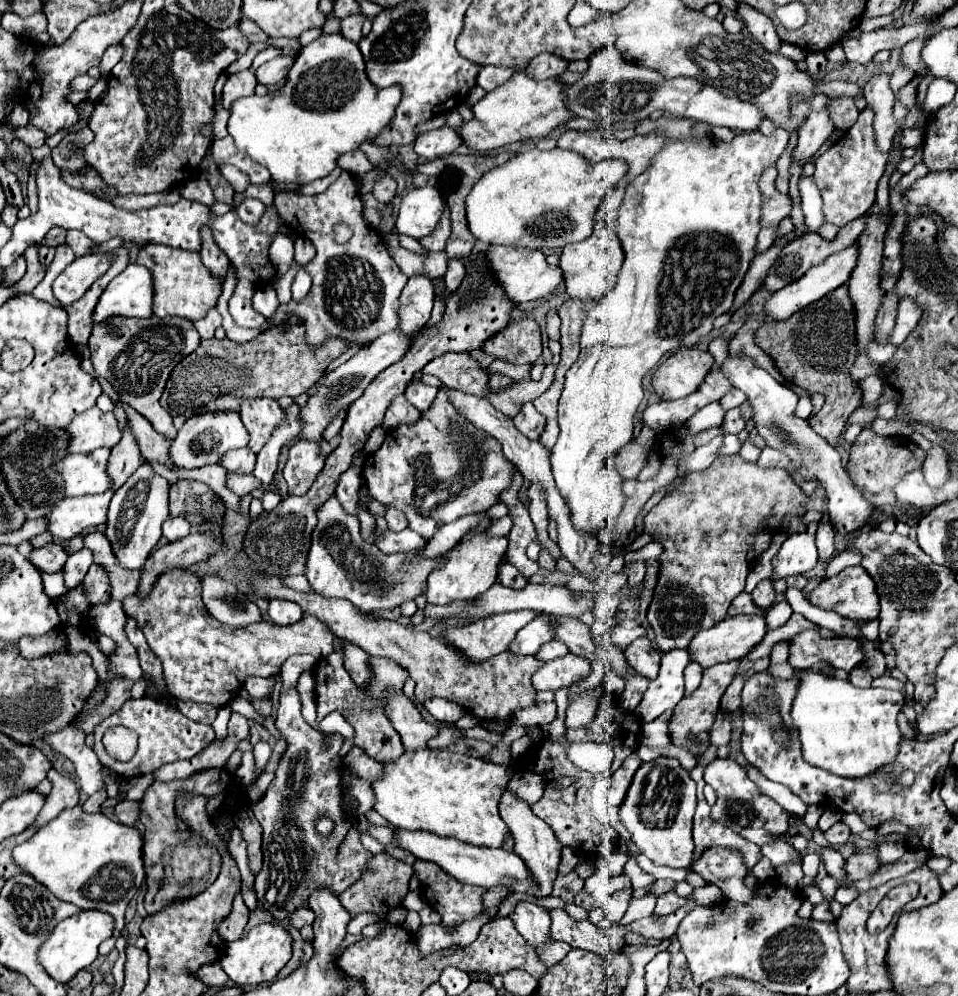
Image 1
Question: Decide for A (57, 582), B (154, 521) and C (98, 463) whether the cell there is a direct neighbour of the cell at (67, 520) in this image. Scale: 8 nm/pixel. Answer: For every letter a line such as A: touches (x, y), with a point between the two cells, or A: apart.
A: apart
B: touches (108, 506)
C: touches (88, 494)

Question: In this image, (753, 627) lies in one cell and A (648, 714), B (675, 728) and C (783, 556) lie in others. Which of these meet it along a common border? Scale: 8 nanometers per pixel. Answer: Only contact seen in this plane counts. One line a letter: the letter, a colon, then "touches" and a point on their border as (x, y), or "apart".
A: touches (690, 653)
B: touches (721, 662)
C: apart

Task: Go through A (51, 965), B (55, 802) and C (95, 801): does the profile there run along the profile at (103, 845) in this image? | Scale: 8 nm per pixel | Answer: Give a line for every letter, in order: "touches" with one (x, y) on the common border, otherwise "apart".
A: touches (103, 910)
B: touches (53, 818)
C: touches (88, 812)

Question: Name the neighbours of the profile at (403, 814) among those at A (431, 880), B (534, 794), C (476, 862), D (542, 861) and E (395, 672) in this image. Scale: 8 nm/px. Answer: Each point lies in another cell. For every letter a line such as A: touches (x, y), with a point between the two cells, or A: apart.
A: apart
B: touches (510, 778)
C: touches (446, 837)
D: touches (500, 811)
E: touches (395, 759)

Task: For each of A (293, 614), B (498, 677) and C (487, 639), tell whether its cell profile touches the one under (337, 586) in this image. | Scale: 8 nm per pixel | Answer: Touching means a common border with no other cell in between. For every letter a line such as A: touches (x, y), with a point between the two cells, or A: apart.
A: apart
B: touches (348, 601)
C: apart

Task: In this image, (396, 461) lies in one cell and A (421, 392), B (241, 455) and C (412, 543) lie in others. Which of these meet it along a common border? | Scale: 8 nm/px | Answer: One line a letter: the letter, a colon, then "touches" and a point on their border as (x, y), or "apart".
A: touches (432, 402)
B: apart
C: touches (417, 532)

